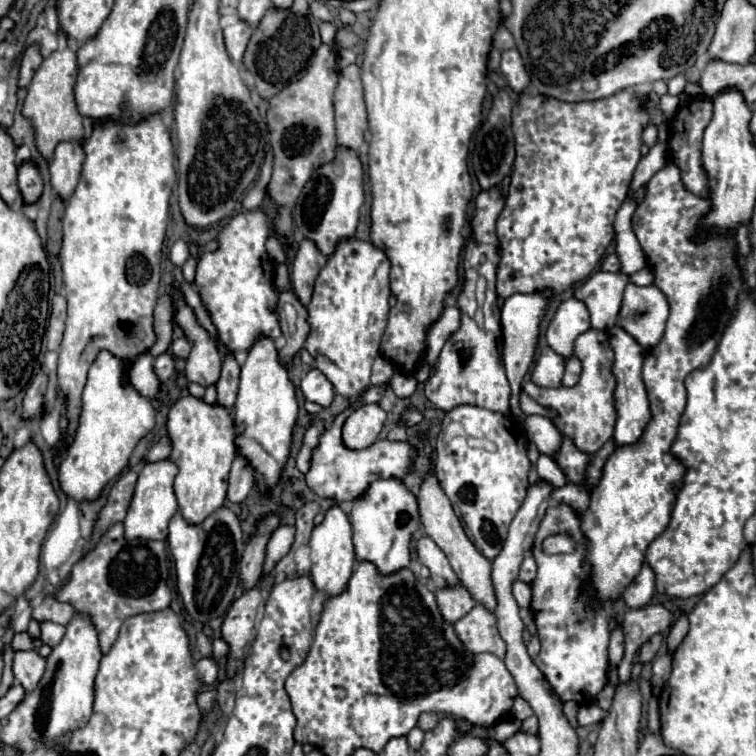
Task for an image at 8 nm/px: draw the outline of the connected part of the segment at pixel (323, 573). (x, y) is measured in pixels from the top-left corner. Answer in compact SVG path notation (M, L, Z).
M333 504L327 510L325 520L319 526L315 526L309 544L311 544L311 578L315 588L323 590L325 596L335 596L343 592L355 566L355 548L351 540L351 522L339 504Z

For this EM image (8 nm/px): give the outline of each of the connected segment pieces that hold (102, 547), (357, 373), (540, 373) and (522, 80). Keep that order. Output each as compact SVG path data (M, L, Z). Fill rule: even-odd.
M117 522L101 536L99 544L73 566L69 582L57 592L57 600L71 602L75 612L91 614L99 634L101 652L107 652L125 618L169 606L171 590L167 578L169 560L165 542L127 542L127 538L123 538L123 524Z
M345 238L335 246L335 252L327 258L325 266L321 268L313 286L311 302L307 304L307 322L311 326L311 332L307 336L305 348L313 356L315 366L329 378L335 392L347 398L355 398L363 394L369 386L371 366L375 356L379 354L381 336L385 332L389 318L389 298L391 298L389 270L391 270L389 258L371 240Z
M541 350L539 358L535 362L535 370L531 380L537 386L545 386L545 388L559 388L561 386L561 378L565 372L565 360L555 354L553 350Z
M509 48L501 54L501 72L507 80L507 84L515 90L515 92L523 92L529 84L529 74L525 72L521 54L517 52L517 48Z

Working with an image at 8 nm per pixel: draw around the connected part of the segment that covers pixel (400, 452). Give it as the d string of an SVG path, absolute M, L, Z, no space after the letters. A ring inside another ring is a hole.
M351 408L337 414L331 428L319 436L319 444L313 448L313 454L311 454L311 468L305 474L307 486L317 496L329 498L333 502L345 502L345 500L351 502L359 498L367 490L367 486L379 478L403 480L403 476L409 472L411 462L415 458L415 452L407 442L391 442L391 440L375 440L367 450L347 450L347 446L343 446L341 430L349 414L351 414Z

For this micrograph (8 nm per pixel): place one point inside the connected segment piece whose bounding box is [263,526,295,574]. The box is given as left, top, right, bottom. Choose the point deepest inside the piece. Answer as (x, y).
(281, 541)

